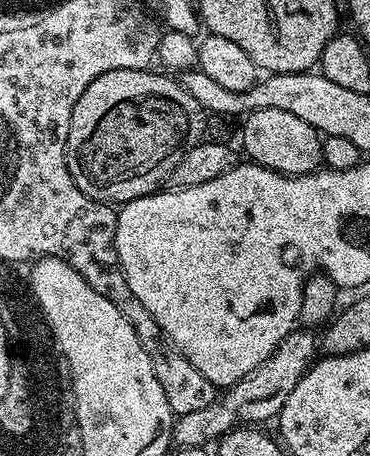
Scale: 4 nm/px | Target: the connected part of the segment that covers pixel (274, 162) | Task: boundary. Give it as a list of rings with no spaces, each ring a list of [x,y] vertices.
[[[259,109],[244,116],[241,143],[252,162],[284,175],[310,175],[322,166],[320,131],[287,109]]]

